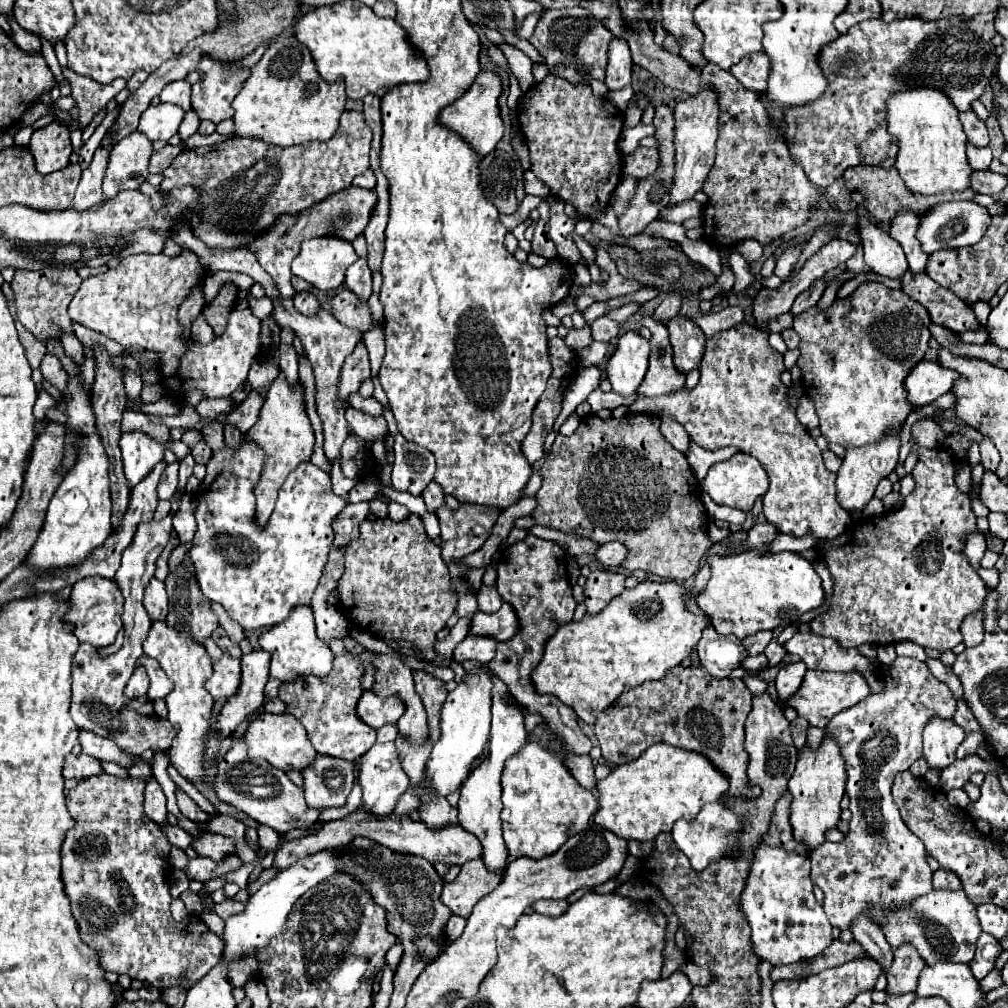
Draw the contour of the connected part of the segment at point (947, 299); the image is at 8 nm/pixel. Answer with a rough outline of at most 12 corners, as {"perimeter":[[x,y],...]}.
{"perimeter":[[904,274],[904,294],[958,334],[982,328],[950,290],[926,274]]}

